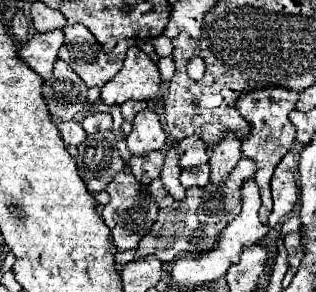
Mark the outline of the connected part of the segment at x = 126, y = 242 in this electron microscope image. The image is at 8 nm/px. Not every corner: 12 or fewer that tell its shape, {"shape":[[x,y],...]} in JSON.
{"shape":[[122,171],[108,185],[102,219],[118,251],[152,229],[158,203]]}

